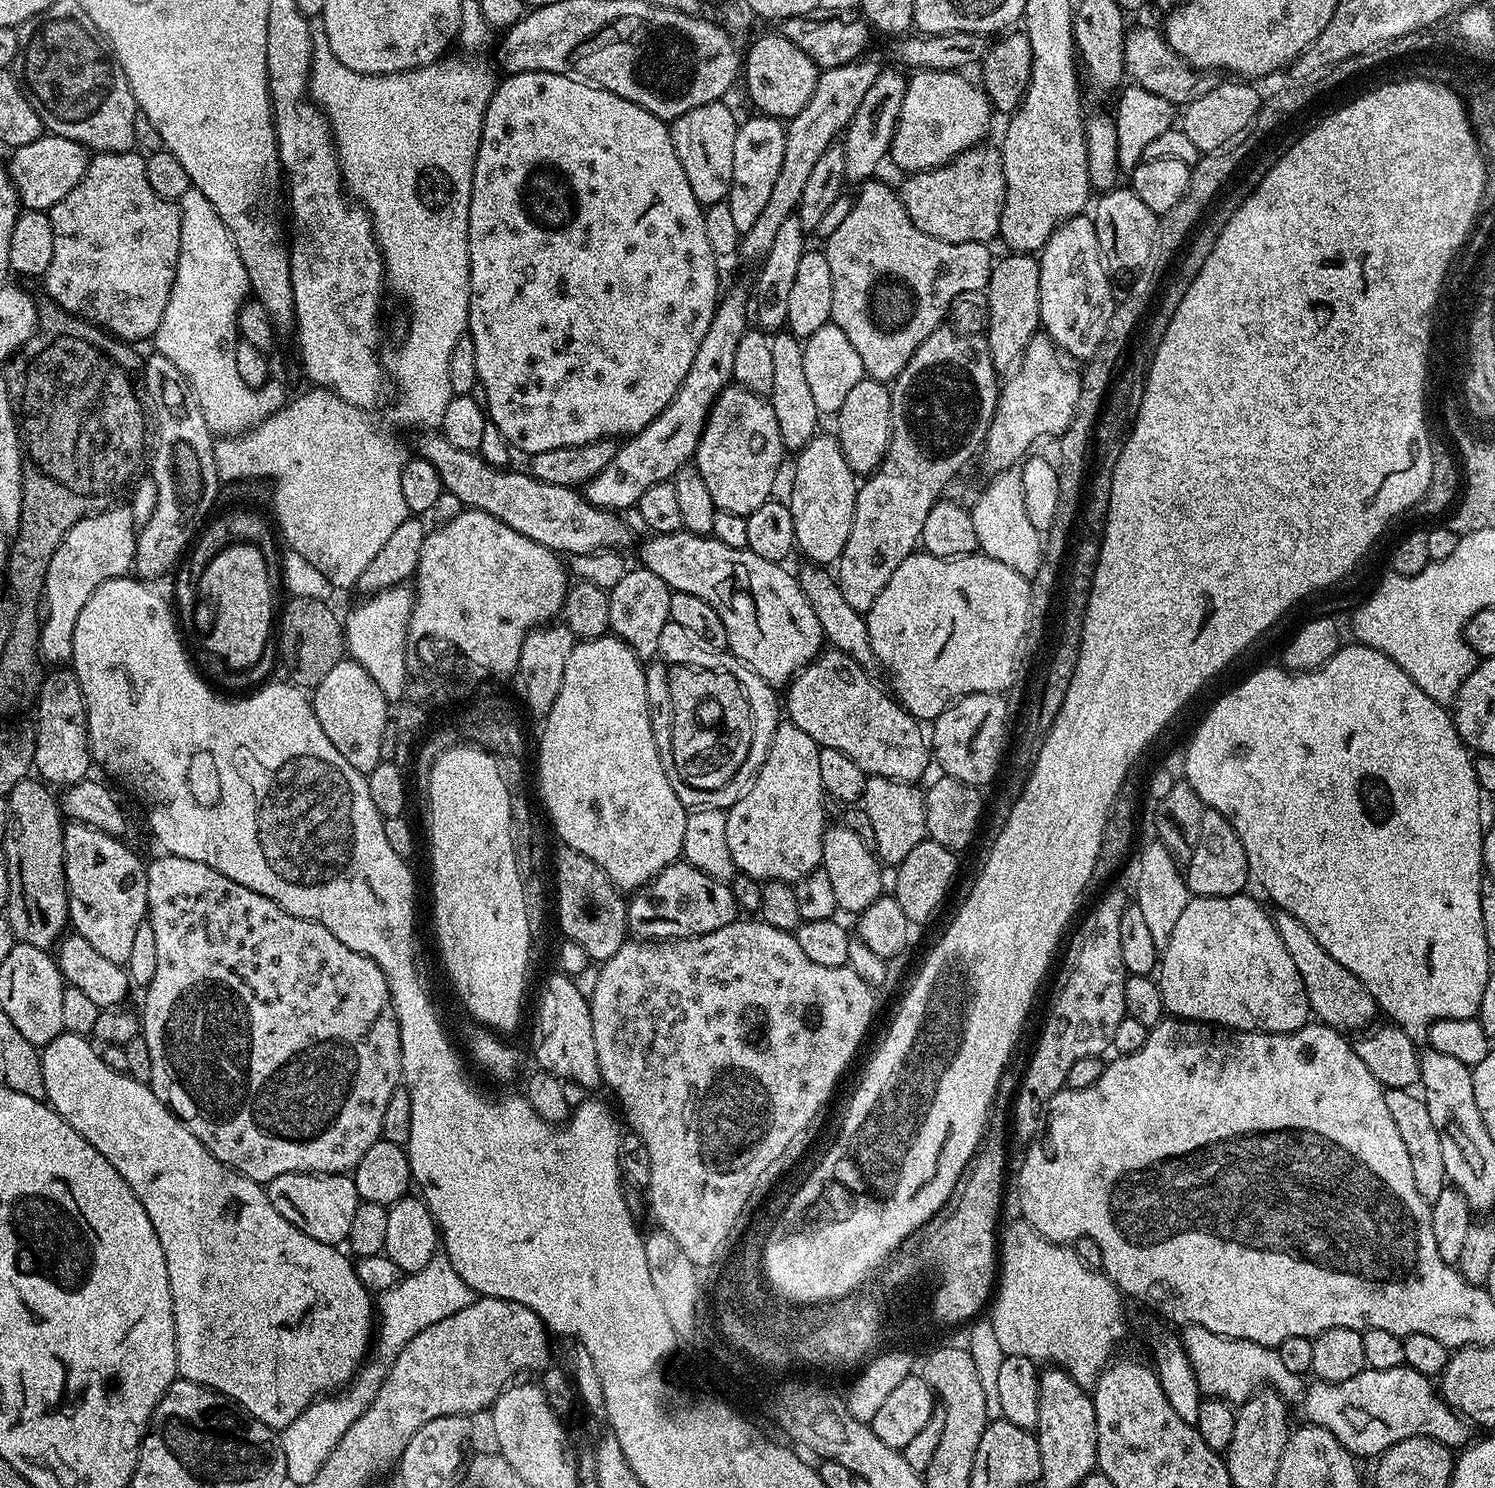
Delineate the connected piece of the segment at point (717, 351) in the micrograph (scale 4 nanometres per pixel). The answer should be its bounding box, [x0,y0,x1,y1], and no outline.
[582,288,750,509]

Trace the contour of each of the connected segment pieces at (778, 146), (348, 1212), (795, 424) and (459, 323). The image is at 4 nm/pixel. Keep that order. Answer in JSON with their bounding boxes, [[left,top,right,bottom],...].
[[726,114,786,234],[266,1172,362,1245],[770,330,822,450],[308,30,498,430]]

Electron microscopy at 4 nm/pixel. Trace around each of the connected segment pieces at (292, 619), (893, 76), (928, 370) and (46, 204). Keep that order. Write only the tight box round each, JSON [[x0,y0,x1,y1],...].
[[274,596,345,690],[842,70,908,182],[838,330,1000,614],[6,134,90,212]]

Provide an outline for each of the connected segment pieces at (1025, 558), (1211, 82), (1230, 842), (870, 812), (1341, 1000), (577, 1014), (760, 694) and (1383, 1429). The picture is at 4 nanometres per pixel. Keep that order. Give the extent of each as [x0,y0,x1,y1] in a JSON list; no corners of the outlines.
[[970,468,1044,581],[1124,28,1218,106],[1186,810,1250,898],[862,776,928,866],[1274,911,1378,1034],[532,974,600,1090],[644,620,782,810],[1298,1366,1473,1458]]

